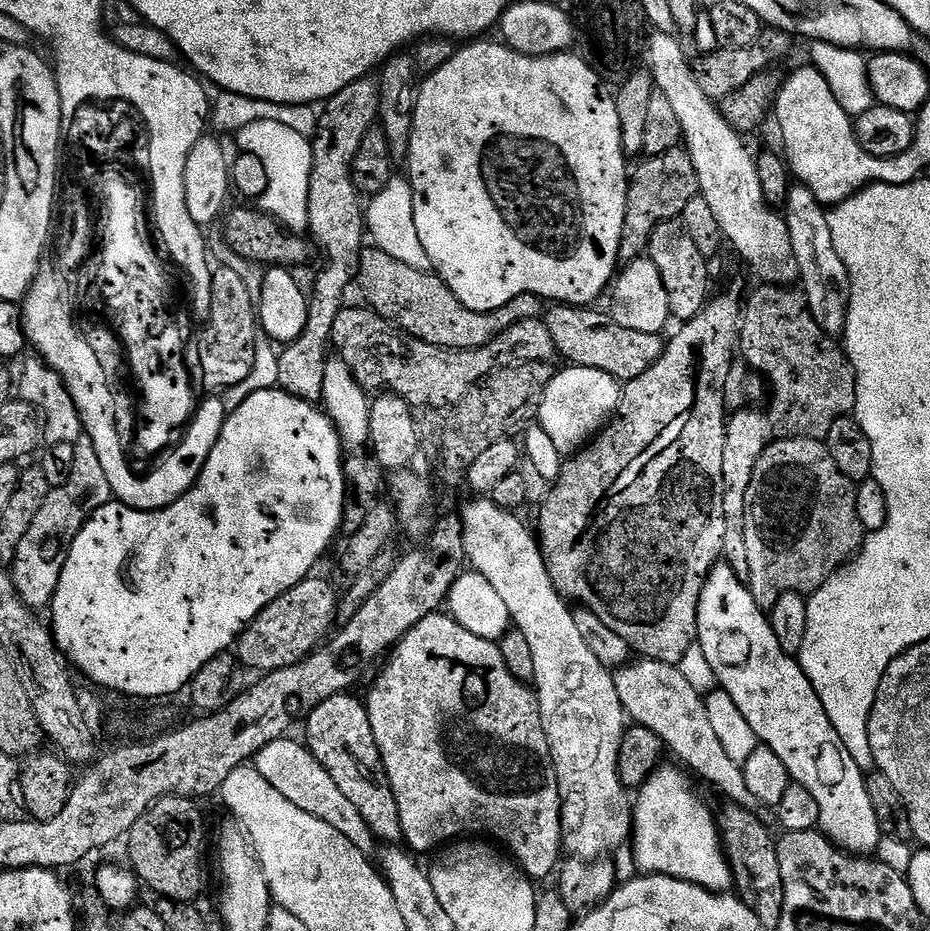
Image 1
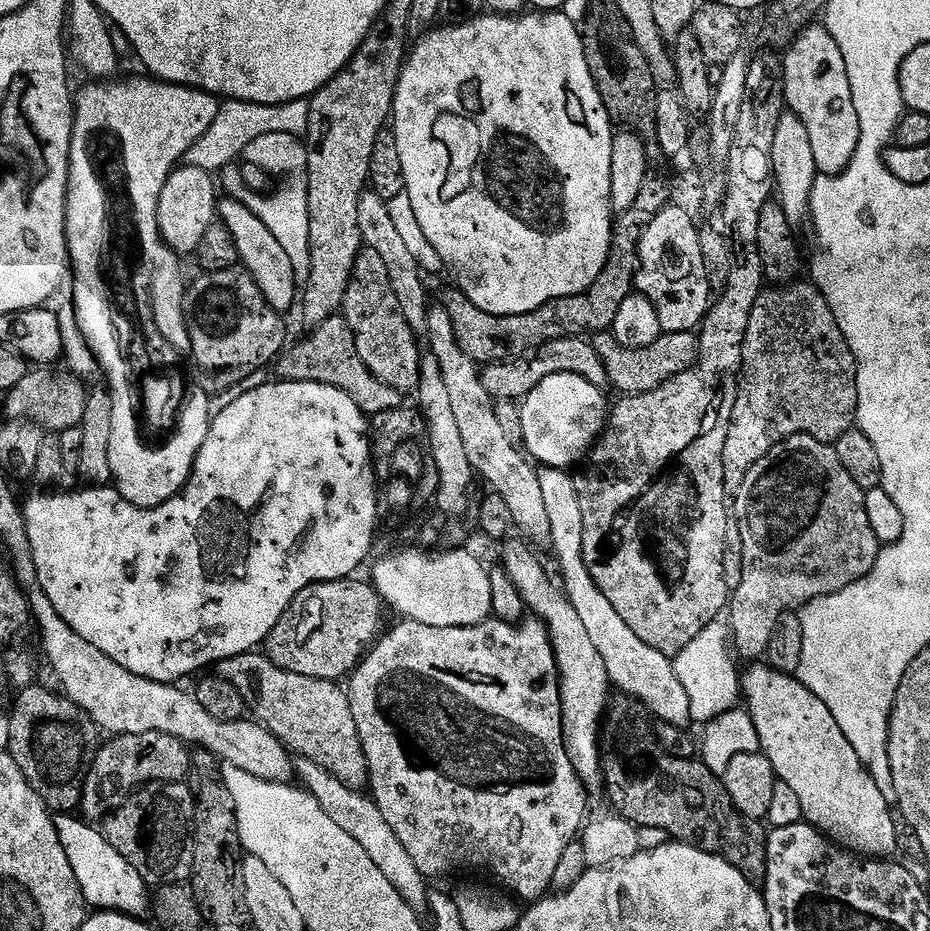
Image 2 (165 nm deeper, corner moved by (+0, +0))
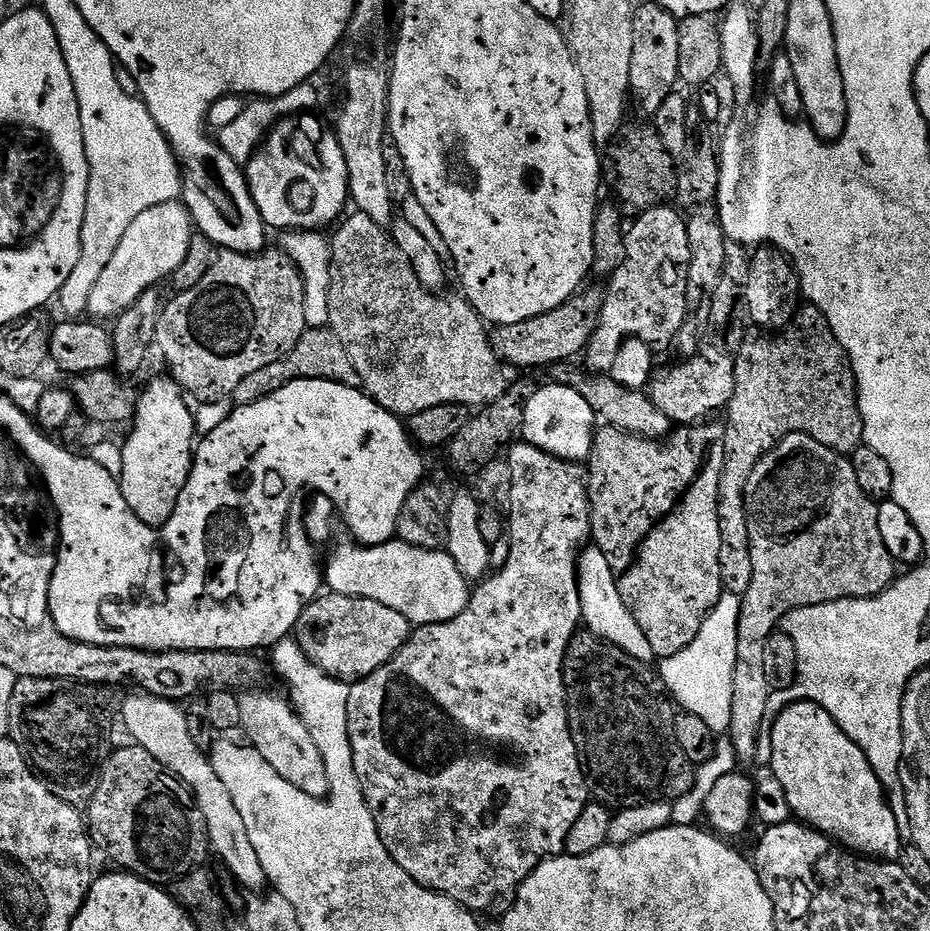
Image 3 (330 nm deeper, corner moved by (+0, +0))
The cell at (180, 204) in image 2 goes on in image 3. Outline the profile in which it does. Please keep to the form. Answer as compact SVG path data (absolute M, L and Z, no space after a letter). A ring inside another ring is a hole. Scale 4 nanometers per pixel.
M180 200L162 202L162 206L150 206L150 210L138 214L138 218L130 222L130 230L122 234L122 242L118 242L114 258L106 262L106 270L102 270L98 282L94 282L87 315L100 322L111 321L127 311L144 291L155 289L159 280L171 278L178 266L182 266L193 235L192 216Z

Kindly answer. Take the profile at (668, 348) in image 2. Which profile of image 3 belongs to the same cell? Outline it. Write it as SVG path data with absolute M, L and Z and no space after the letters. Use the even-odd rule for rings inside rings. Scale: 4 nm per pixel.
M701 347L695 354L684 358L681 364L673 366L669 372L653 375L650 381L650 395L654 406L670 418L673 425L691 426L704 421L716 411L727 409L734 394L736 361L731 355L719 352L716 348Z

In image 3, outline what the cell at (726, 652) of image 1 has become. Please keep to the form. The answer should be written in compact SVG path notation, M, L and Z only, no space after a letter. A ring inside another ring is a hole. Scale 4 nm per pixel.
M798 700L789 703L789 708L777 718L773 719L772 724L772 760L770 767L774 770L774 774L778 774L778 782L782 782L782 790L786 790L786 799L790 802L790 810L793 817L797 821L803 822L810 828L816 829L817 832L827 834L837 844L843 846L847 851L853 854L859 854L865 858L879 858L885 862L896 862L900 859L900 850L902 841L898 834L898 822L894 822L894 814L888 805L888 798L884 794L883 786L878 782L878 778L874 774L874 770L870 766L870 762L866 758L864 751L854 742L850 742L850 738L846 738L846 734L838 726L838 722L834 722L834 718L830 718L830 714L826 714L826 710L822 710L818 705L810 700Z

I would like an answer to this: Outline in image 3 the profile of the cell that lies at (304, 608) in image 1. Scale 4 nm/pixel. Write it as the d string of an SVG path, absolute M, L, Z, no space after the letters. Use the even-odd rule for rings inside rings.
M321 594L311 604L305 604L294 629L306 658L310 658L310 662L314 662L314 666L321 668L326 675L345 682L361 680L374 674L374 670L386 666L386 662L390 662L390 658L394 658L394 654L406 646L413 631L414 625L406 617L398 614L398 610L390 610L390 606L382 606L382 602L335 594Z

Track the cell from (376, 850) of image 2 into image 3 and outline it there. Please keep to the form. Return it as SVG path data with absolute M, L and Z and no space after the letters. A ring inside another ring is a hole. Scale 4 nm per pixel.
M244 690L238 696L242 712L240 728L248 735L247 743L258 754L262 754L262 758L266 758L266 762L270 762L270 766L278 770L281 778L290 782L290 786L302 790L302 794L310 794L319 800L325 799L330 792L326 766L318 746L314 746L310 730L306 730L306 722L302 722L296 709L285 697L283 700L272 692L256 691L260 690Z

